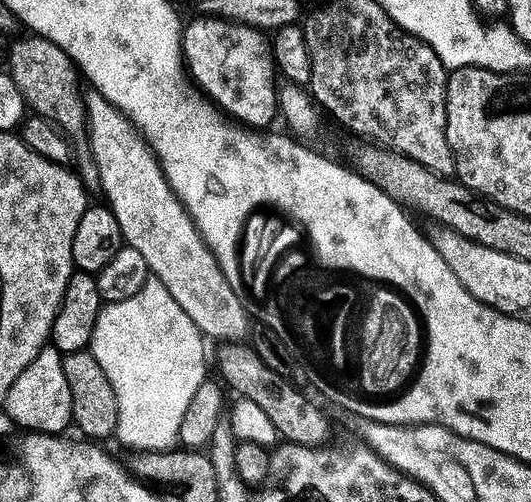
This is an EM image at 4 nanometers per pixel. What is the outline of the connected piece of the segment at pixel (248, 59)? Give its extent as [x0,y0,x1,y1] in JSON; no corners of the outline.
[182,17,279,129]

